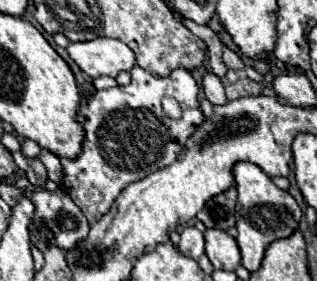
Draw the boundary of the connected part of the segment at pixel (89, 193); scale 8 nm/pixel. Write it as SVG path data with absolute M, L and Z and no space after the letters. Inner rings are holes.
M134 66L132 84L98 90L78 112L78 122L86 130L82 154L76 160L60 160L64 168L62 186L84 212L88 222L94 224L110 210L112 202L128 184L172 164L178 158L184 142L204 122L204 114L198 102L196 80L188 70L178 68L166 78L156 78L140 66ZM164 96L178 100L182 118L174 120L164 114Z

